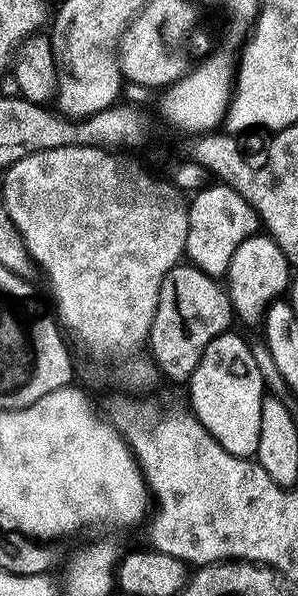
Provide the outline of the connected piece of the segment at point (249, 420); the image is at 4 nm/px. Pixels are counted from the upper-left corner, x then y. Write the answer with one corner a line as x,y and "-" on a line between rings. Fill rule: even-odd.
226,333
215,337
215,341
211,341
211,345
207,345
195,373
189,378
187,384
189,400
187,401
193,414
197,416
197,420
210,431
219,445
223,445
223,449
227,449
227,453
240,459
247,459
256,456
259,449
261,406
267,392
263,377
259,373
259,365
255,361
255,357
251,357
249,339
246,336
233,334

